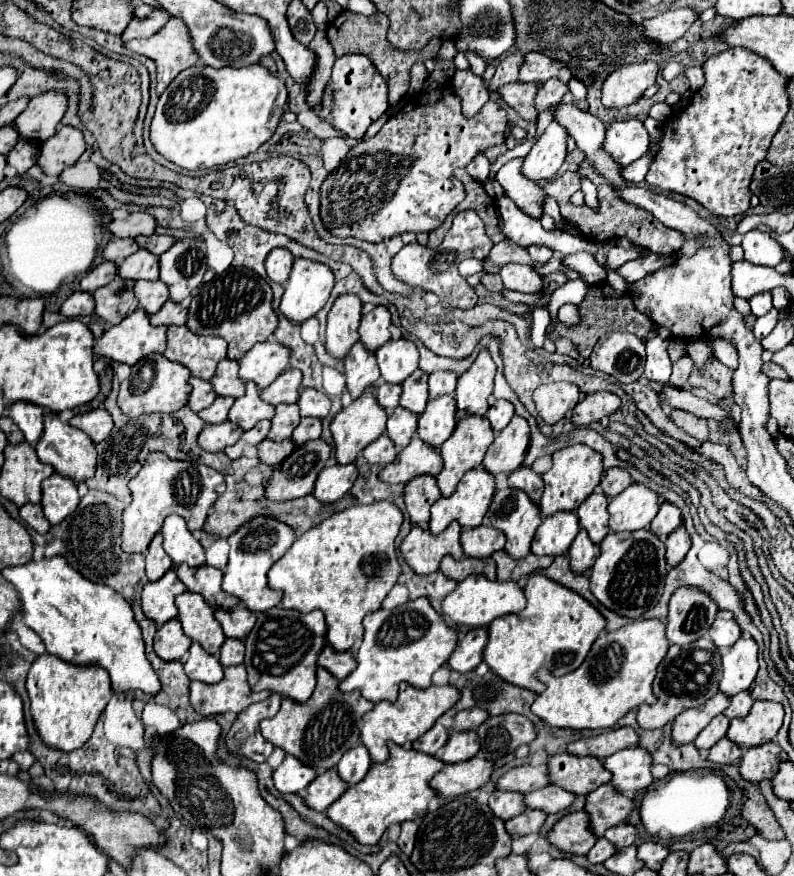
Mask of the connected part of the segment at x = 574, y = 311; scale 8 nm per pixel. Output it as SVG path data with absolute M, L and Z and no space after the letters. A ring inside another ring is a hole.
M568 304L568 306L562 306L562 310L558 312L558 318L566 324L566 326L574 326L580 322L580 316L578 316L578 308Z

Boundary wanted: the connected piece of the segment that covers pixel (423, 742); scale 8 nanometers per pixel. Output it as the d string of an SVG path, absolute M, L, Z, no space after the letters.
M434 724L432 730L428 730L416 742L412 742L412 748L418 752L434 756L446 744L446 740L448 740L448 728L444 728L442 724Z

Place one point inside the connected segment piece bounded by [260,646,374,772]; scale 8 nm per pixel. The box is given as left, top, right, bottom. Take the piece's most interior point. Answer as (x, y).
(318, 732)

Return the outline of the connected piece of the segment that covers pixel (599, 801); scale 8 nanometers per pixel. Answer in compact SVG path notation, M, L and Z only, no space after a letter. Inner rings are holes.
M602 784L586 796L584 810L590 816L590 830L594 836L602 838L608 828L622 824L632 812L634 802L630 796L624 796L614 790L612 784Z

